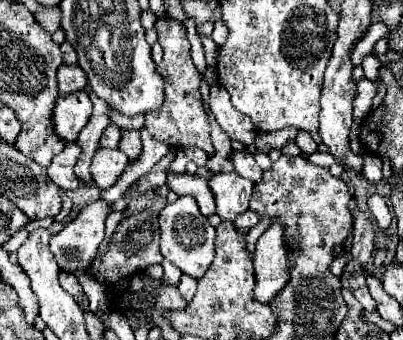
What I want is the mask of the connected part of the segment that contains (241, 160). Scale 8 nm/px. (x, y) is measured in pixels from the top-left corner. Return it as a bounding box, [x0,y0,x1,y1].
[231,150,263,184]

